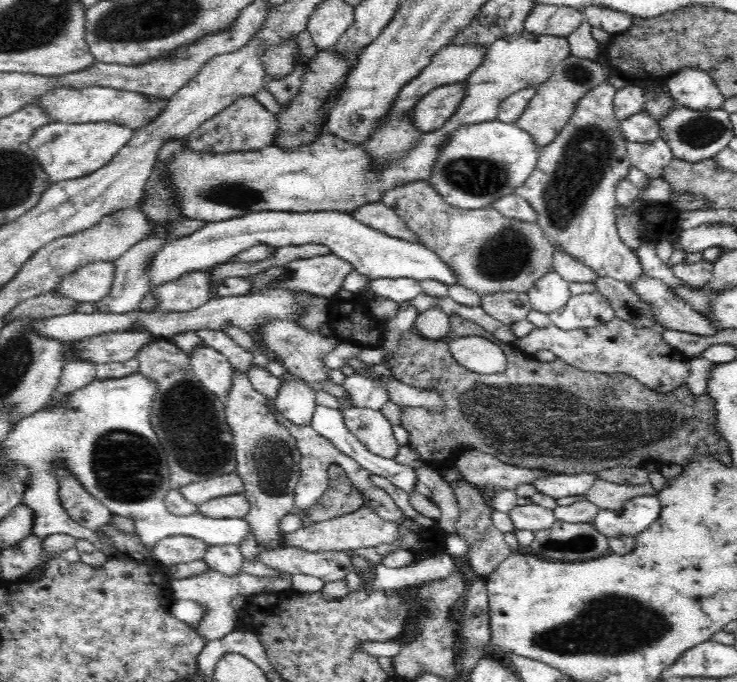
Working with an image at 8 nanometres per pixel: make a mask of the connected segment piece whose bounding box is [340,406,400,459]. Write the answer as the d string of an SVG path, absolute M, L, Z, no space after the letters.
M342 406L342 419L348 430L375 455L394 459L400 446L392 432L393 424L381 410Z

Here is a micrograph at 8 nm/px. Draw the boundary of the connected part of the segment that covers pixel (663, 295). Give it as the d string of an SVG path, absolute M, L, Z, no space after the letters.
M644 274L630 286L640 299L648 302L654 309L656 321L662 327L701 336L716 334L716 325L708 321L702 313L696 312L685 300L673 294L672 288L663 281L650 279Z

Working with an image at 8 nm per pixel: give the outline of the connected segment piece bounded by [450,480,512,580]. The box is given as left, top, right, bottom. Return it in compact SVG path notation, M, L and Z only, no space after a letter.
M464 480L455 481L450 486L453 488L454 495L458 499L458 506L460 506L460 518L458 518L454 533L468 539L468 552L466 552L465 560L472 578L484 580L493 570L496 570L500 562L512 554L512 549L506 544L504 533L492 524L493 510L484 504L484 498L477 486L464 482Z

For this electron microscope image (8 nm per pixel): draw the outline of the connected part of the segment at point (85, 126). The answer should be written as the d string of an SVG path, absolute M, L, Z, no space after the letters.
M114 121L87 123L48 123L35 130L30 137L29 147L33 155L53 182L82 178L106 166L116 153L126 146L135 130Z

